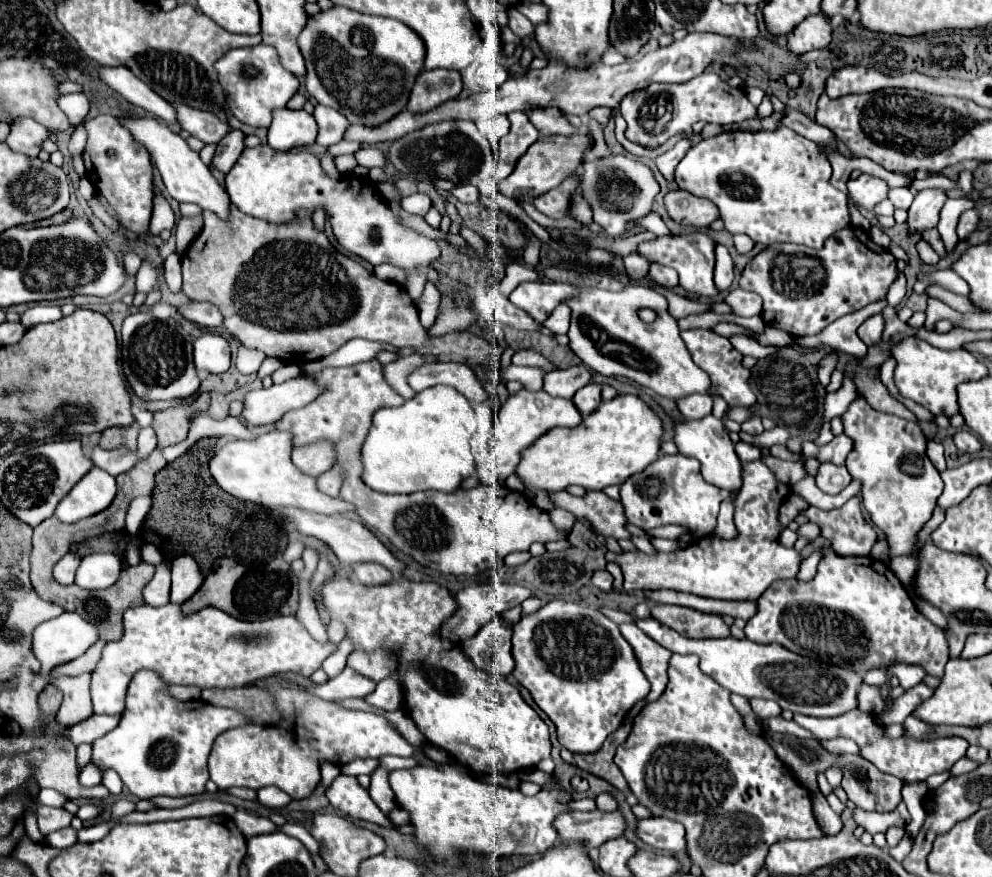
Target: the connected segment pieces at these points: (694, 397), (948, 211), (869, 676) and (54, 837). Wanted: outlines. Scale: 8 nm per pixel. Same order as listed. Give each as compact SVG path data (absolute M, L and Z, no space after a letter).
M691 394L689 398L675 400L675 404L685 418L703 418L711 414L713 408L713 400L707 394Z
M953 198L953 200L947 200L943 210L941 210L941 220L939 220L939 234L943 238L943 244L947 248L947 252L953 252L959 238L955 234L955 226L957 226L957 218L963 210L969 210L969 208L975 208L975 202L973 200L967 200L967 198Z
M875 668L870 670L863 677L863 683L874 686L882 686L886 683L887 673L885 670Z
M61 828L61 830L55 830L49 836L45 836L45 844L53 846L53 848L59 848L59 850L69 848L75 842L77 842L77 838L75 838L75 830L73 828Z

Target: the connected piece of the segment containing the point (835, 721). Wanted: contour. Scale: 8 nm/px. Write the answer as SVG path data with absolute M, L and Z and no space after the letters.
M849 710L841 716L835 718L813 718L805 714L795 714L793 720L809 730L813 736L821 740L831 740L831 738L851 738L859 746L859 754L865 756L871 764L875 764L881 772L891 774L895 778L901 778L903 782L915 782L915 780L925 780L931 774L949 770L957 760L961 760L969 748L969 744L963 738L937 738L937 740L913 740L913 738L889 738L885 736L885 726L873 718L873 714L863 712L863 710Z

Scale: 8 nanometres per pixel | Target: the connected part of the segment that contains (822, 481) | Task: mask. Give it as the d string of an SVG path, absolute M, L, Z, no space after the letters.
M823 462L819 466L819 472L815 476L815 482L818 488L823 492L836 495L851 482L851 476L845 466L835 466L831 462Z

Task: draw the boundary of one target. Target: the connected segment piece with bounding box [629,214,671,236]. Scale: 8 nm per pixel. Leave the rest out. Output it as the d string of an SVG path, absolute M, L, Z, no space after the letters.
M647 214L645 218L641 218L639 222L635 222L635 224L629 224L629 228L633 228L633 226L643 226L645 230L649 230L649 232L653 232L655 236L669 236L671 232L669 232L669 228L665 226L665 222L657 216L657 214Z

